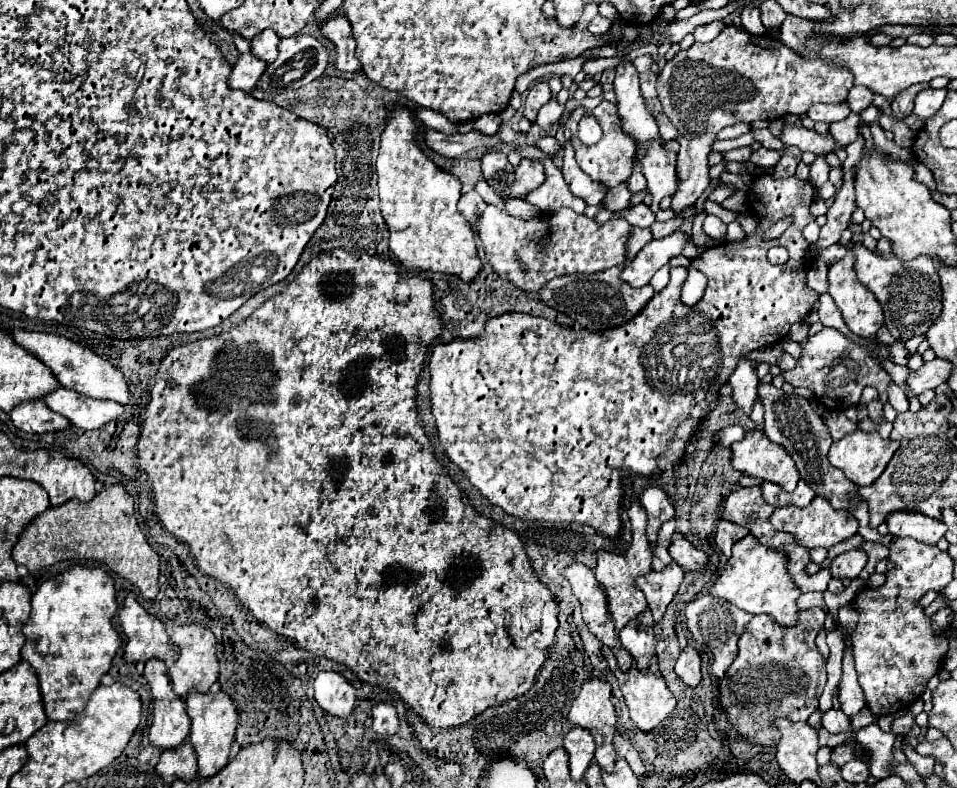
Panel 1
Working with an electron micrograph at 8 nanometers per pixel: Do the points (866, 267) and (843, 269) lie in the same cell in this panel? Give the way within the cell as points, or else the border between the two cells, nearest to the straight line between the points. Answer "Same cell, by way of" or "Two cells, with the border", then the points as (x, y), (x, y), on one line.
Two cells, with the border (849, 250), (856, 257), (854, 266), (856, 278), (861, 285), (864, 285), (875, 295), (876, 300), (879, 301), (883, 308), (884, 324)

